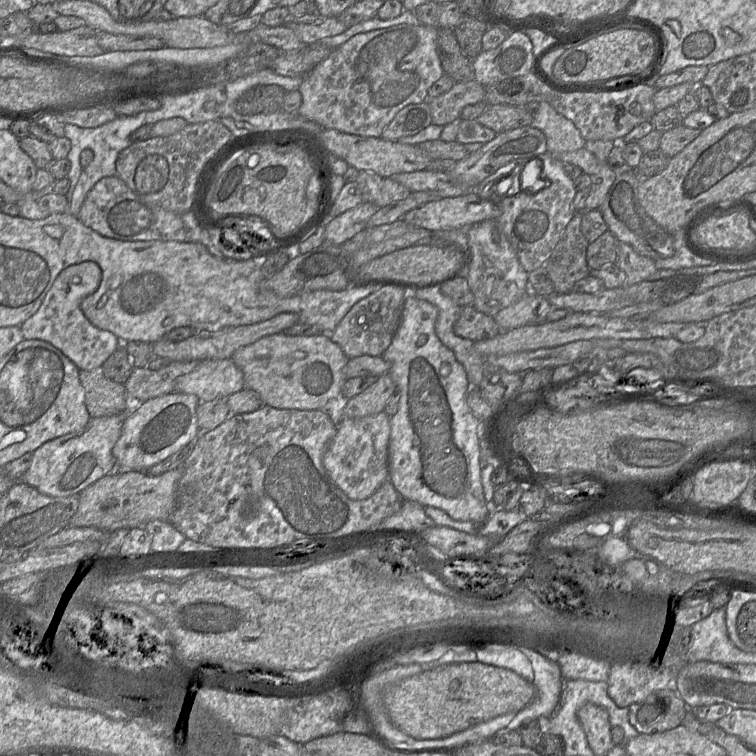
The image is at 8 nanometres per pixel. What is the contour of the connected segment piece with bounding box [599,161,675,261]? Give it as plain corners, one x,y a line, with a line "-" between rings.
625,161
623,166
612,168
616,170
616,179
599,207
608,230
619,242
630,245
637,253
654,261
673,256
675,239
646,213
639,202
636,168
626,167

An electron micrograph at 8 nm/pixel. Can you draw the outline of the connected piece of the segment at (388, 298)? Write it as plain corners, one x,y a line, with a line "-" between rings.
393,286
380,287
352,306
333,332
329,333
330,339
349,359
362,355
382,356
399,326
404,300
405,292
402,289

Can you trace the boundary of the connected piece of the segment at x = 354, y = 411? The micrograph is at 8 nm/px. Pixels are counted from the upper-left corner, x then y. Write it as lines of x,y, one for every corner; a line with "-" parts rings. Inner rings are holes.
381,375
366,390
348,400
343,410
343,418
361,418
384,411
394,392
395,383
390,375

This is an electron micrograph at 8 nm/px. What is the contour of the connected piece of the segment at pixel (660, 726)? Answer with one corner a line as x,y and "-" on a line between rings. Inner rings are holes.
662,689
628,707
630,724
639,734
655,734
684,723
688,707
675,690

